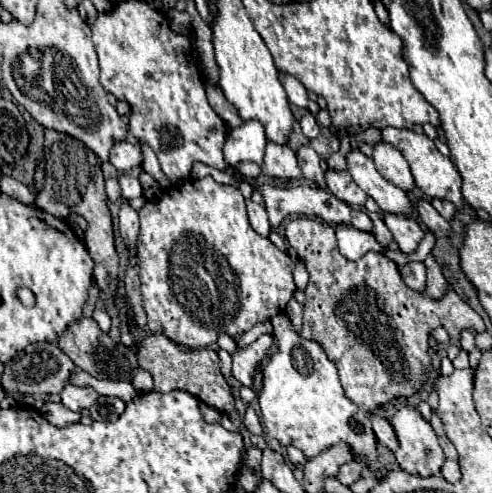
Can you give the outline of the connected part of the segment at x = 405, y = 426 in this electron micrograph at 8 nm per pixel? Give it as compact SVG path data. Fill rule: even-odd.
M402 407L392 419L392 427L400 441L396 451L398 465L416 477L438 477L444 465L444 453L430 423L414 407Z

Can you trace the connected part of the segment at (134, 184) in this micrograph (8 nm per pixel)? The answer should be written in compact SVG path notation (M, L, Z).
M120 175L118 177L120 181L120 187L122 187L122 199L134 199L134 197L140 197L142 195L142 187L138 183L138 179L134 175Z

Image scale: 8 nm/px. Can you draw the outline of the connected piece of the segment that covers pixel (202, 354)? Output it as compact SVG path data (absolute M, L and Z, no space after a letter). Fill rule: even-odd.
M148 335L142 345L136 351L140 367L150 371L154 377L154 389L160 393L168 393L174 389L186 391L200 399L202 403L216 407L220 413L230 413L234 409L234 397L226 383L226 379L220 373L218 367L218 355L214 349L188 349L182 351L178 343L164 335Z

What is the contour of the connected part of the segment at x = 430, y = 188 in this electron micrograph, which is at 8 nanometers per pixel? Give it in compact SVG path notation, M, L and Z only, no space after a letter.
M396 127L382 129L382 141L390 143L394 149L398 149L404 155L404 159L410 165L414 183L416 183L416 187L420 191L424 191L430 199L438 197L438 199L452 201L456 205L456 209L462 211L462 207L464 207L464 199L462 199L462 193L460 193L462 177L460 177L456 165L436 149L434 141L430 141L426 135L418 135L418 133L410 131L410 129L396 129Z

